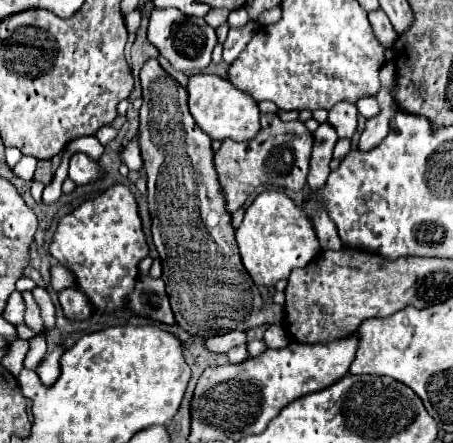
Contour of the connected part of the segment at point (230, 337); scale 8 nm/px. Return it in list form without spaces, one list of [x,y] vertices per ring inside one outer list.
[[[235,330],[235,332],[227,332],[227,334],[207,338],[207,348],[211,348],[213,352],[229,352],[233,346],[239,346],[245,342],[247,342],[247,334]]]

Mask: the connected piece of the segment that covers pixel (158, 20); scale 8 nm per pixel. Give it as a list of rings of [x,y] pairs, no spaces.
[[[155,8],[149,18],[147,36],[159,48],[161,56],[165,56],[175,70],[183,70],[183,72],[205,68],[211,62],[211,52],[217,44],[215,30],[203,18],[183,16],[183,12],[175,8],[165,8],[165,10]]]

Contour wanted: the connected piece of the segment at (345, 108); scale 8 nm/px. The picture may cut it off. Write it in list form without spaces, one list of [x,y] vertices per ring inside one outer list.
[[[339,102],[329,110],[327,122],[337,130],[339,138],[351,138],[357,132],[357,106],[351,102]]]

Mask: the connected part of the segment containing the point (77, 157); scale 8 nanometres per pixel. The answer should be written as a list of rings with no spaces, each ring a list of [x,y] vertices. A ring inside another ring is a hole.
[[[75,152],[69,160],[69,178],[79,186],[99,176],[99,164],[83,152]]]

